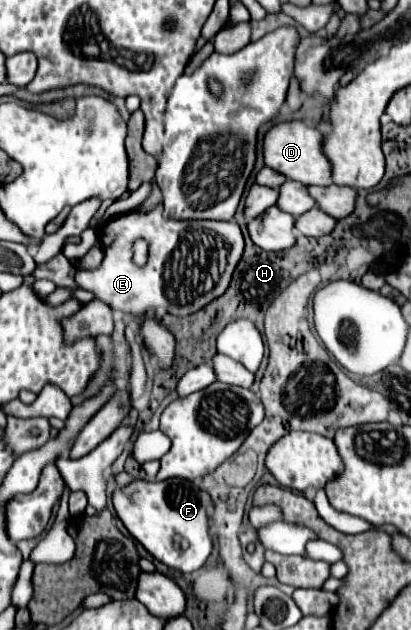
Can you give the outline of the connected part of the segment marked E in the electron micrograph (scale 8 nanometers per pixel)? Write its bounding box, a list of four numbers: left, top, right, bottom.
[75,203,245,317]

